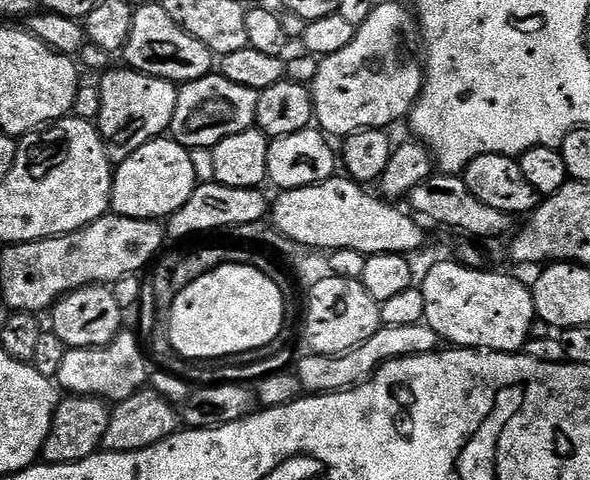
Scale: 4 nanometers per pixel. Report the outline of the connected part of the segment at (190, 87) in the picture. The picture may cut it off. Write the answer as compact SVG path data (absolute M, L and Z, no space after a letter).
M220 72L181 83L169 133L174 141L189 151L211 149L220 144L220 140L228 140L228 136L236 136L236 132L244 132L254 126L257 99L257 90L232 84L232 80Z

